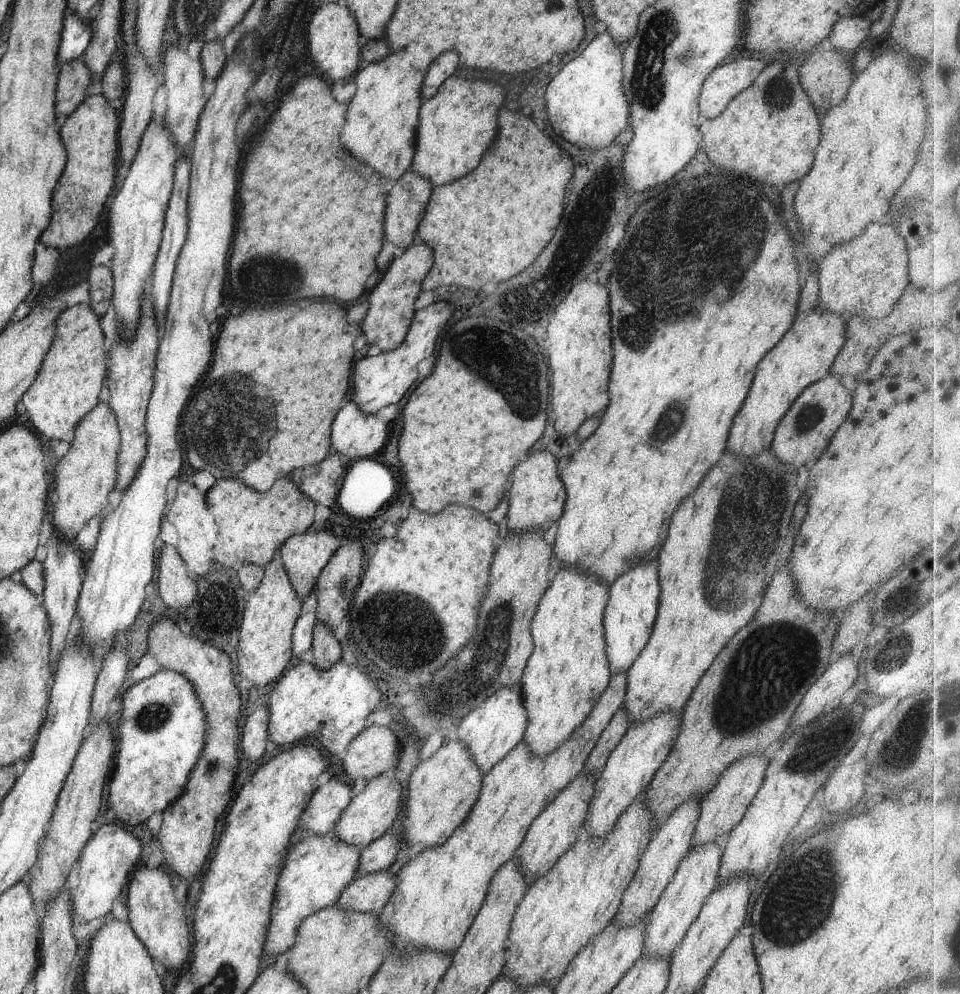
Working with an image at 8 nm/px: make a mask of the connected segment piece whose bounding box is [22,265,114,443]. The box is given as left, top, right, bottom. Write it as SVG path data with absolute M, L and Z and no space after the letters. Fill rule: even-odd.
M92 266L89 271L90 305L77 304L63 309L57 316L56 338L41 364L36 382L22 399L30 414L30 422L38 429L38 434L48 440L71 443L81 420L97 407L98 394L106 378L104 334L100 330L98 316L104 316L108 306L113 304L113 284L110 266Z

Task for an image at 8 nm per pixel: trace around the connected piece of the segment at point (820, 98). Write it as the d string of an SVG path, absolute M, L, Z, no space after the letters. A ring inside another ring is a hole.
M834 49L818 52L812 50L804 60L798 65L800 86L808 95L817 112L821 115L825 114L845 99L848 89L856 76L854 59L850 54Z

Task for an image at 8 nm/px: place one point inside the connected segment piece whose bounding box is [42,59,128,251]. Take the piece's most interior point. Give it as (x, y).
(91, 130)

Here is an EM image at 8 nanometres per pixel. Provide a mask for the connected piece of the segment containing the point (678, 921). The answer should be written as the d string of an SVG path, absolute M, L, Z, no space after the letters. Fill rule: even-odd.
M716 841L705 845L694 844L691 852L680 861L665 893L647 916L643 948L643 954L646 957L669 957L676 951L710 894L718 886L718 871L721 865L723 846L723 842Z

